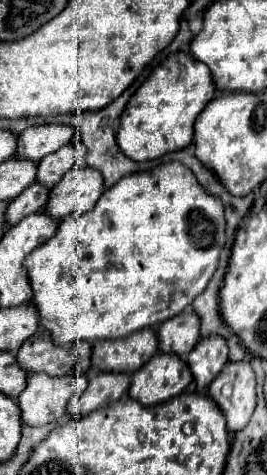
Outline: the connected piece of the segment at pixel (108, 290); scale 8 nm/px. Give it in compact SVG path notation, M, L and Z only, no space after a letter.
M170 161L170 163L162 163L152 171L142 171L142 173L134 173L134 175L126 175L124 179L120 179L114 187L108 187L102 197L98 199L96 207L88 213L82 215L68 215L56 235L46 241L44 245L40 245L38 249L34 249L28 257L26 257L26 269L28 269L28 277L30 277L30 285L34 291L34 305L38 307L40 313L40 323L52 333L52 339L56 345L70 345L76 341L98 341L98 339L118 339L118 337L126 337L134 331L140 331L144 327L156 327L162 321L178 315L180 311L184 311L210 283L214 271L218 269L218 261L220 261L220 253L224 249L226 243L226 219L224 219L224 205L222 199L208 193L198 179L194 177L194 173L182 165L180 161Z

